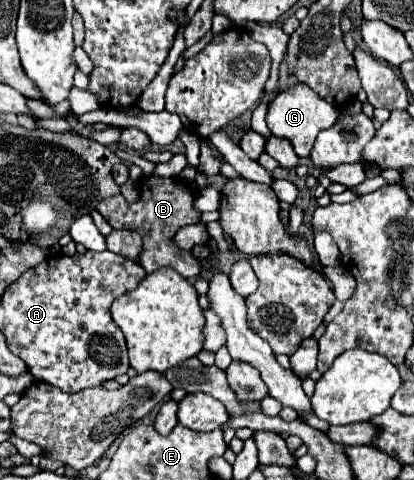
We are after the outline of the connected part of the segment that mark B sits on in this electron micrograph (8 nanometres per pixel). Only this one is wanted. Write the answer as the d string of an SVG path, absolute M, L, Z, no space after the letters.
M147 176L139 180L141 200L135 204L129 204L121 194L105 198L97 204L97 210L105 216L105 220L113 228L129 228L137 230L143 238L143 252L139 256L139 264L145 268L147 274L159 270L159 268L175 268L183 278L195 278L201 270L199 260L185 250L179 250L173 244L175 232L189 224L199 223L199 212L193 208L195 194L185 188L185 182L181 178L157 178Z

